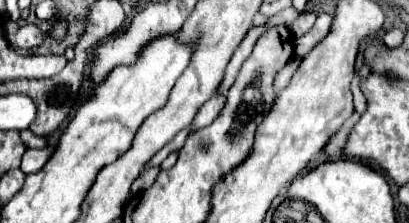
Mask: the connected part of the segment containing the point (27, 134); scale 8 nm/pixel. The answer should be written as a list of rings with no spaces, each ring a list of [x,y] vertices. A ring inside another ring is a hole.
[[[29,129],[22,130],[22,139],[30,149],[44,149],[48,145],[46,137],[34,135]]]

